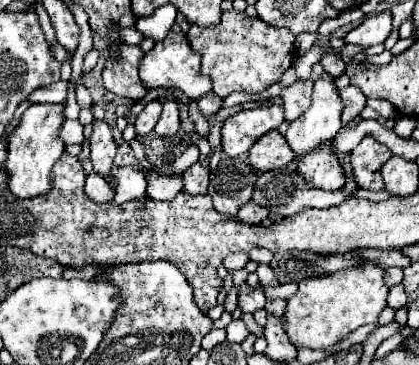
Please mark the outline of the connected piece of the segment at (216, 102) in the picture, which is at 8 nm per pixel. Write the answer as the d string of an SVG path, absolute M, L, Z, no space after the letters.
M206 93L206 97L202 95L202 97L196 99L194 103L198 105L200 112L207 118L219 111L220 105L222 105L222 99L220 99L220 97L214 97L212 93Z

